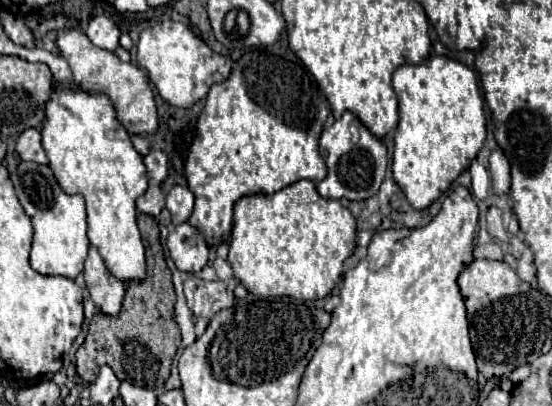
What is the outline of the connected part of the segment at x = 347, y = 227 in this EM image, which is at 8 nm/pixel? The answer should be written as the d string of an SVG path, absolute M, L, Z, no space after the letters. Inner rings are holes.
M297 180L275 194L253 194L235 202L227 260L233 276L255 296L325 298L341 280L343 260L353 250L353 214L339 200L321 198L311 180Z

